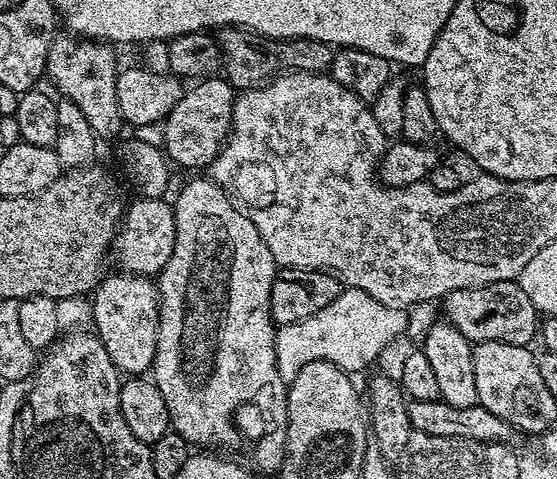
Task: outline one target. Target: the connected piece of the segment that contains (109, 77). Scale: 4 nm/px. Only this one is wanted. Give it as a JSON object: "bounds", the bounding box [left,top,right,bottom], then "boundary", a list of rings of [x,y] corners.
{"bounds":[45,35,124,139],"boundary":[[[77,35],[55,36],[48,53],[45,76],[54,80],[56,88],[65,100],[76,103],[88,118],[92,131],[99,139],[114,137],[124,122],[120,115],[120,103],[116,103],[116,79],[120,72],[115,46],[104,41],[91,41]]]}

